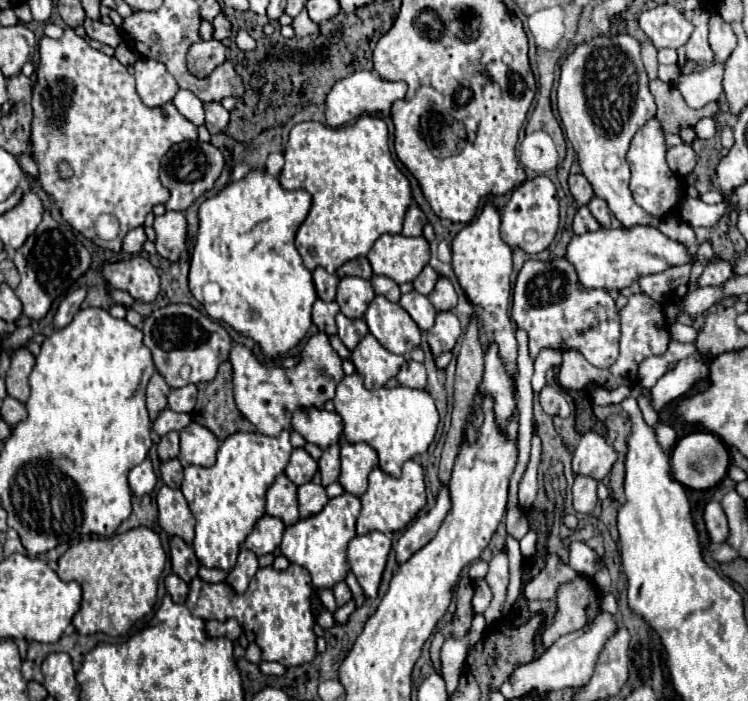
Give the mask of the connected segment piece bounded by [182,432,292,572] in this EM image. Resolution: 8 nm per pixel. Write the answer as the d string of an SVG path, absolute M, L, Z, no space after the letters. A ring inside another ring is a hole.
M236 432L228 436L220 450L218 462L210 468L186 466L182 494L196 518L194 552L202 566L232 570L240 552L240 544L252 532L254 524L266 514L266 490L274 484L276 476L284 472L292 454L290 434L282 432L276 438L258 432Z

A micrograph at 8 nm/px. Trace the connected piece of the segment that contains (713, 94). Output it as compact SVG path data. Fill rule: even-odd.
M716 62L712 68L704 72L680 74L676 80L676 88L682 92L690 108L702 108L708 102L716 102L720 98L722 76L724 76L724 62Z

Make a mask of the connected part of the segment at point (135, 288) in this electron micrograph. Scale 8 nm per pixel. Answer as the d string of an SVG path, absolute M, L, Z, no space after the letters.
M134 256L128 262L104 264L102 274L110 286L128 292L140 302L152 302L160 292L160 276L156 268L142 256Z

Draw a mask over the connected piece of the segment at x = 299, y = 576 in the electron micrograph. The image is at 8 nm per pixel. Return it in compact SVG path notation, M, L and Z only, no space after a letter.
M290 564L284 572L274 570L272 566L260 568L252 578L244 594L234 594L232 588L224 582L210 584L200 578L190 582L190 596L186 606L190 612L204 620L228 620L234 618L242 628L256 634L256 644L262 648L262 660L280 662L284 666L300 666L310 662L316 656L316 634L314 634L314 616L310 610L310 574L306 568Z

